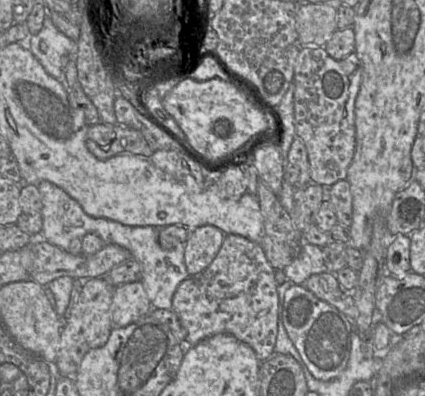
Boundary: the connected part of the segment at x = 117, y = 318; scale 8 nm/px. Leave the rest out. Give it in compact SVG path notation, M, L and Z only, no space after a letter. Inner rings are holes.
M141 281L119 285L114 289L111 303L113 328L128 326L150 311L151 302Z

